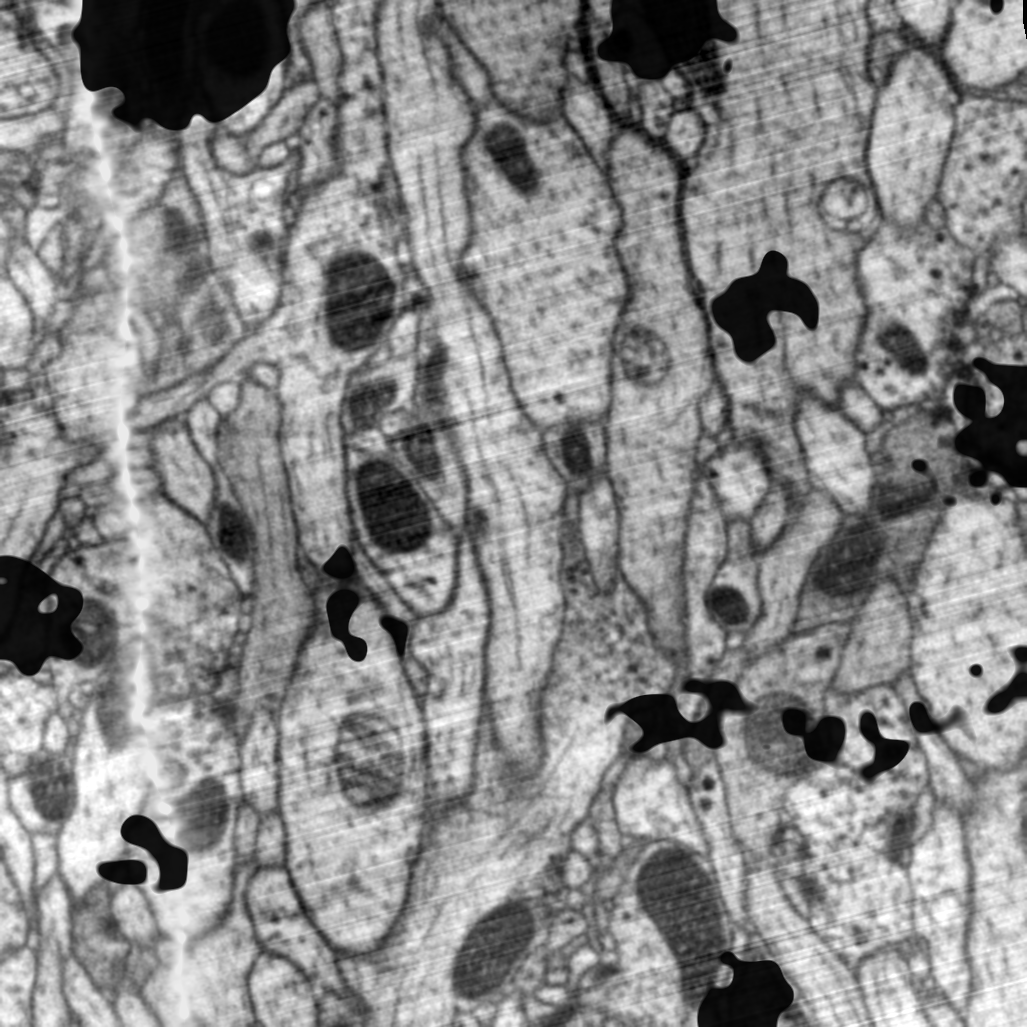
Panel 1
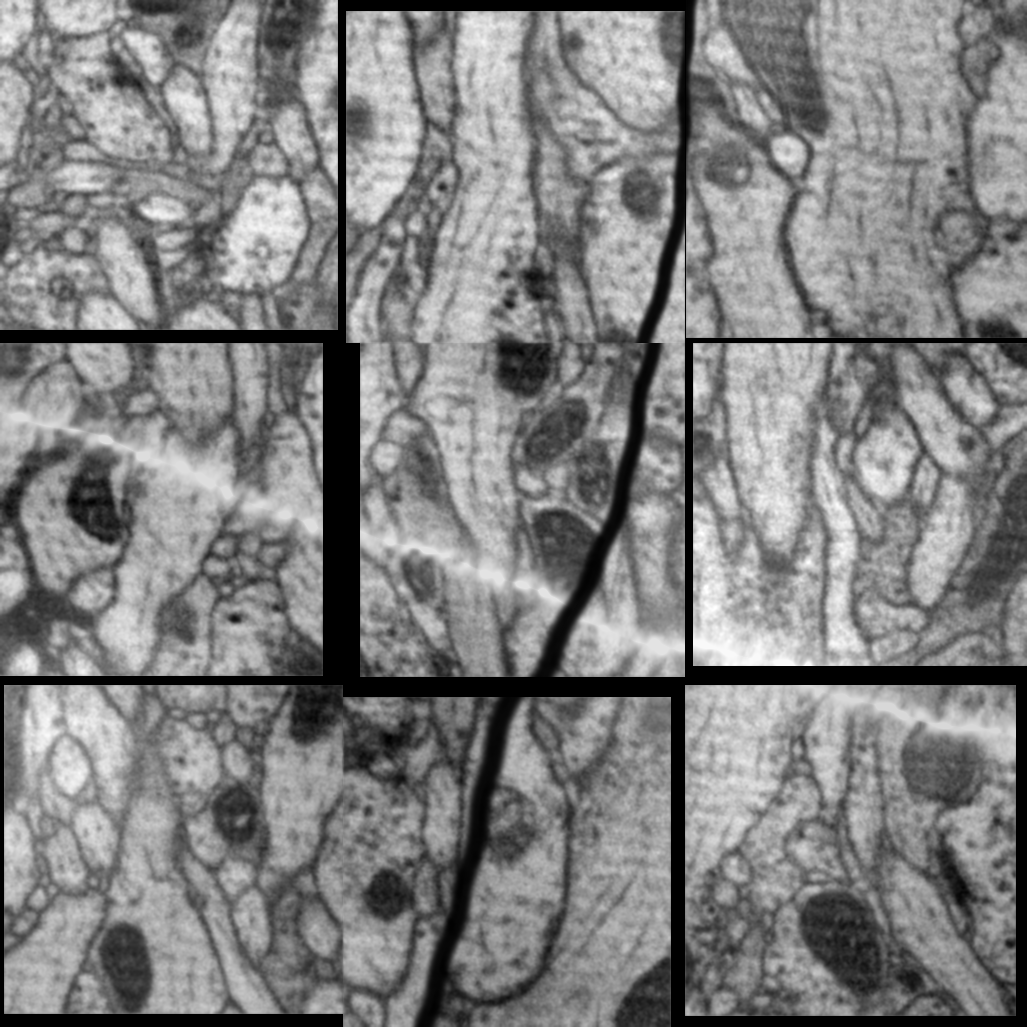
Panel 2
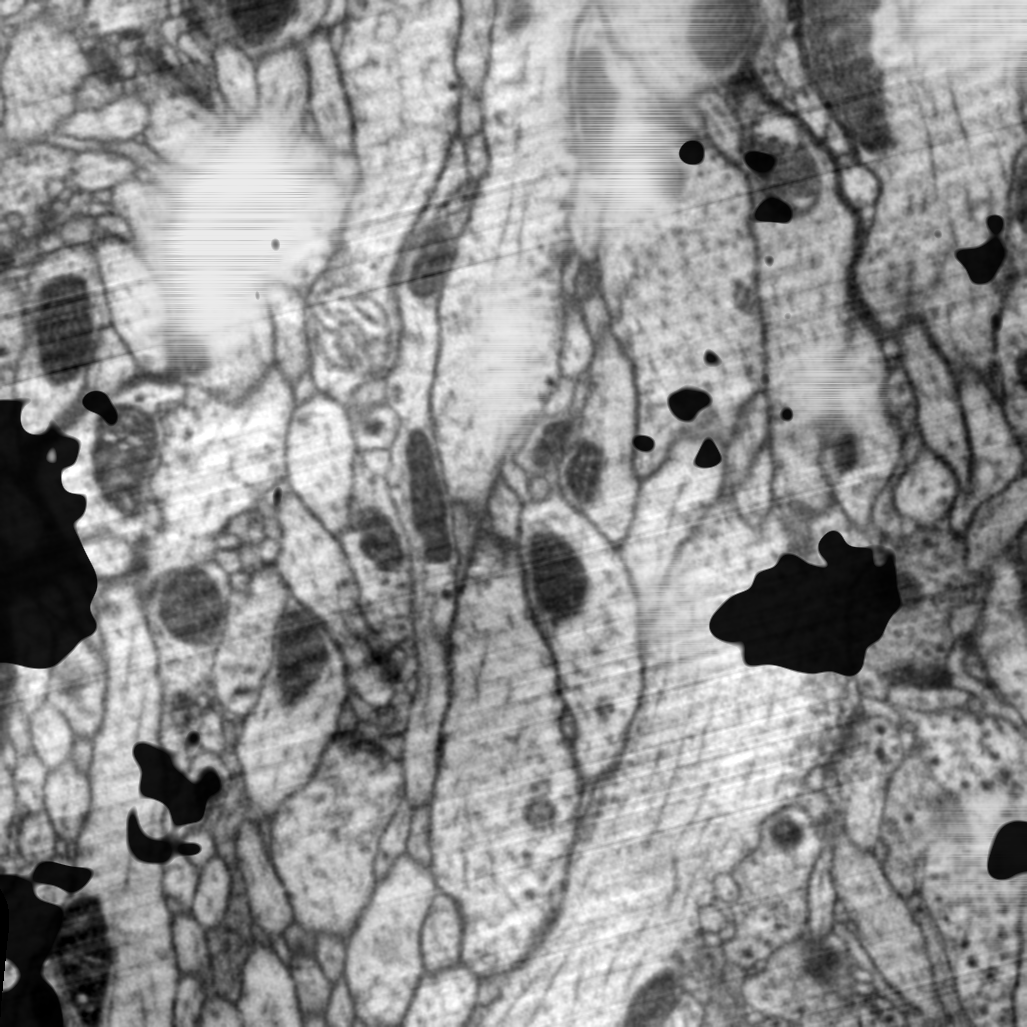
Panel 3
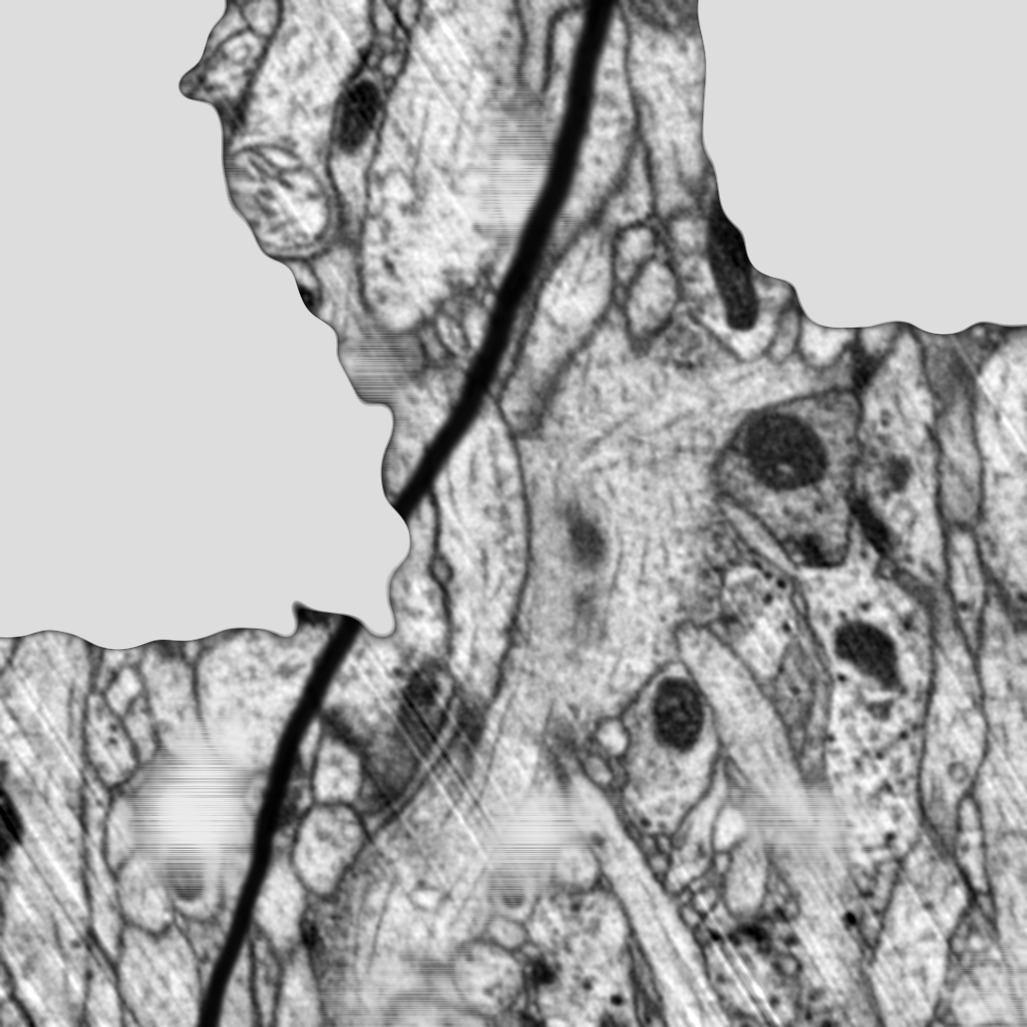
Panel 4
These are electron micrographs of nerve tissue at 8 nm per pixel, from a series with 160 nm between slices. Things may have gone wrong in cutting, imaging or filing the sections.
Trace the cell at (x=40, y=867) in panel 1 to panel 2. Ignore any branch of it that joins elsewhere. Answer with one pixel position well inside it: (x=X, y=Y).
(x=234, y=876)

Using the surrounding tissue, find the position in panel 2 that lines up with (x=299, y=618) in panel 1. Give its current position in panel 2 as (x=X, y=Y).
(x=475, y=705)

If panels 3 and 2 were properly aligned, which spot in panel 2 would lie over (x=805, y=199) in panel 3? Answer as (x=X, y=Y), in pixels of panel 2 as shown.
(x=741, y=160)

